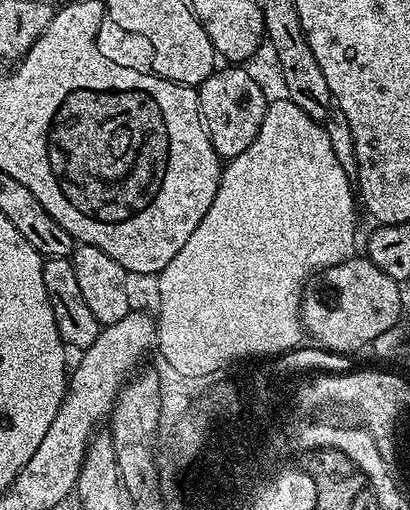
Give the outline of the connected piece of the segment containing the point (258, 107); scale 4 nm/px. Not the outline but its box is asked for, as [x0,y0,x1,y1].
[198,66,270,161]

